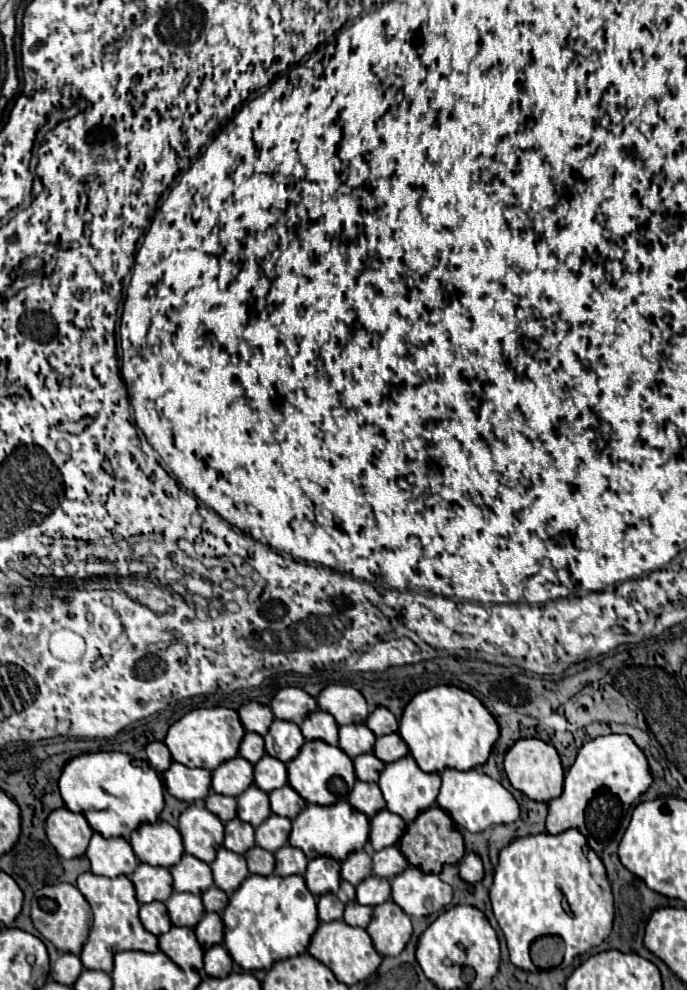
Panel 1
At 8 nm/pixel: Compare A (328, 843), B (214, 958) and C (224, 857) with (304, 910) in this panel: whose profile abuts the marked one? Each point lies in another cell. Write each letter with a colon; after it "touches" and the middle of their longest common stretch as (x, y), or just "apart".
A: apart
B: touches (228, 953)
C: touches (240, 885)

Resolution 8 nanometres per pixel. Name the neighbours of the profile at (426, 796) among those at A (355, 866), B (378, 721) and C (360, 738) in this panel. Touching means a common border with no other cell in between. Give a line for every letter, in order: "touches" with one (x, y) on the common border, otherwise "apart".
A: apart
B: apart
C: apart

